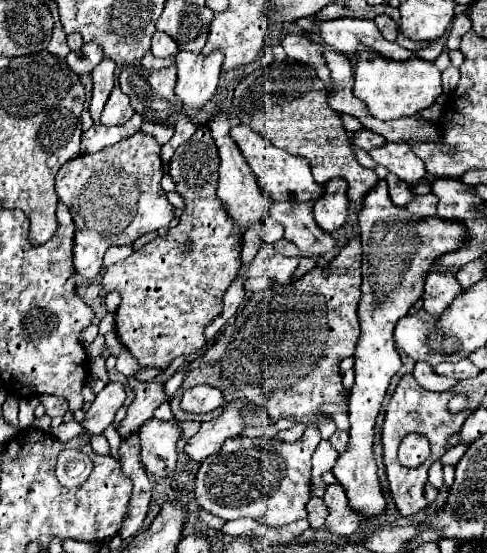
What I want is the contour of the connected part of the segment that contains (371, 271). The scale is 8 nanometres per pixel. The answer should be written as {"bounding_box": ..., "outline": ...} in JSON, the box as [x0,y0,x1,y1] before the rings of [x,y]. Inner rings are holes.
{"bounding_box":[333,180,467,518],"outline":[[[379,180],[375,190],[365,196],[363,210],[359,212],[359,228],[363,242],[363,286],[359,304],[361,336],[353,356],[355,384],[349,394],[349,444],[347,450],[339,454],[333,474],[345,488],[351,508],[367,518],[385,512],[385,498],[379,488],[377,464],[373,460],[373,428],[391,376],[401,368],[401,358],[393,342],[393,328],[423,296],[423,284],[435,260],[459,250],[467,230],[461,224],[455,224],[455,220],[439,220],[439,216],[427,216],[425,220],[415,222],[415,216],[391,202],[385,180]]]}

